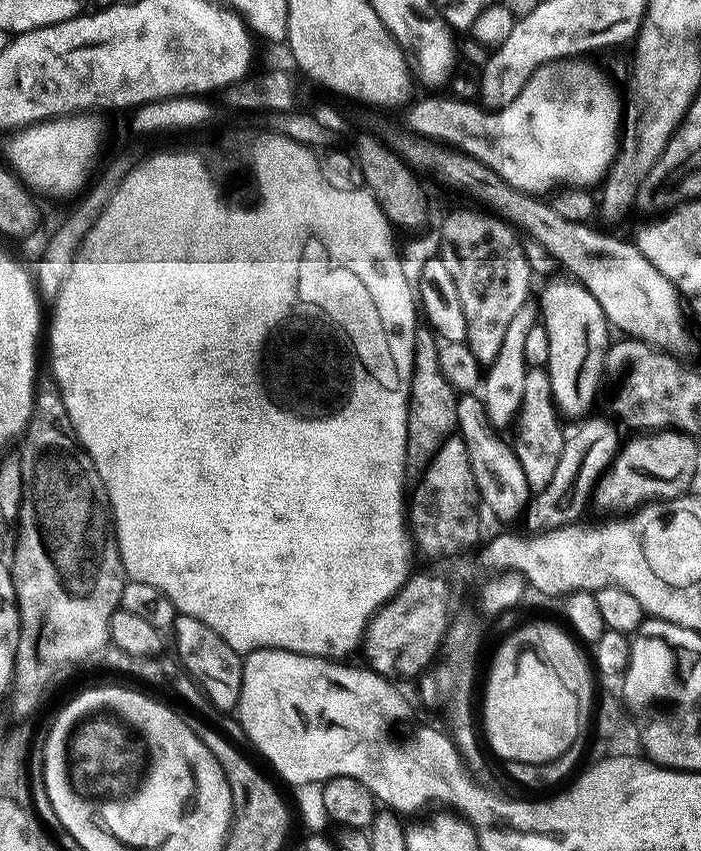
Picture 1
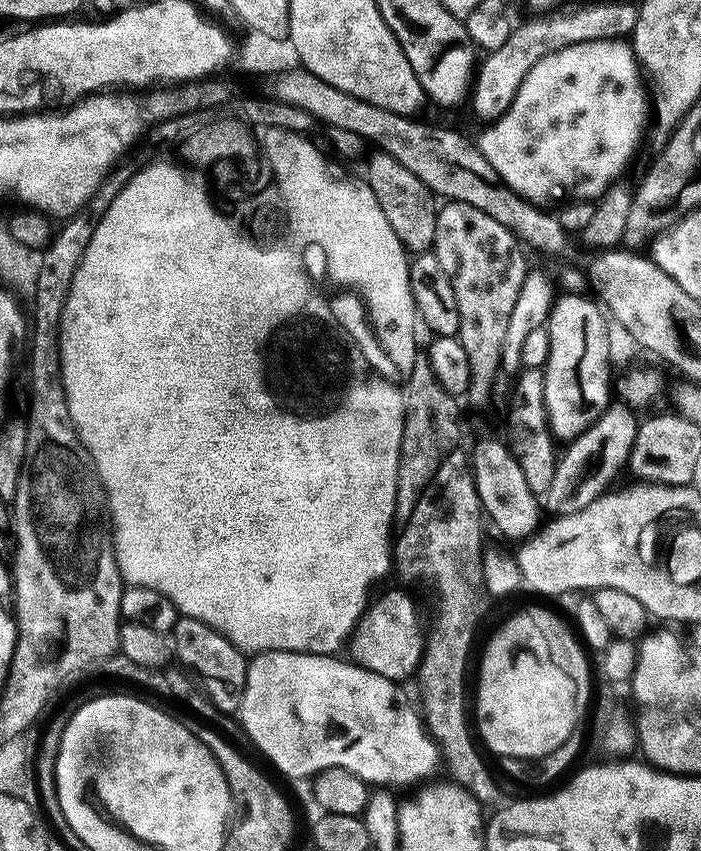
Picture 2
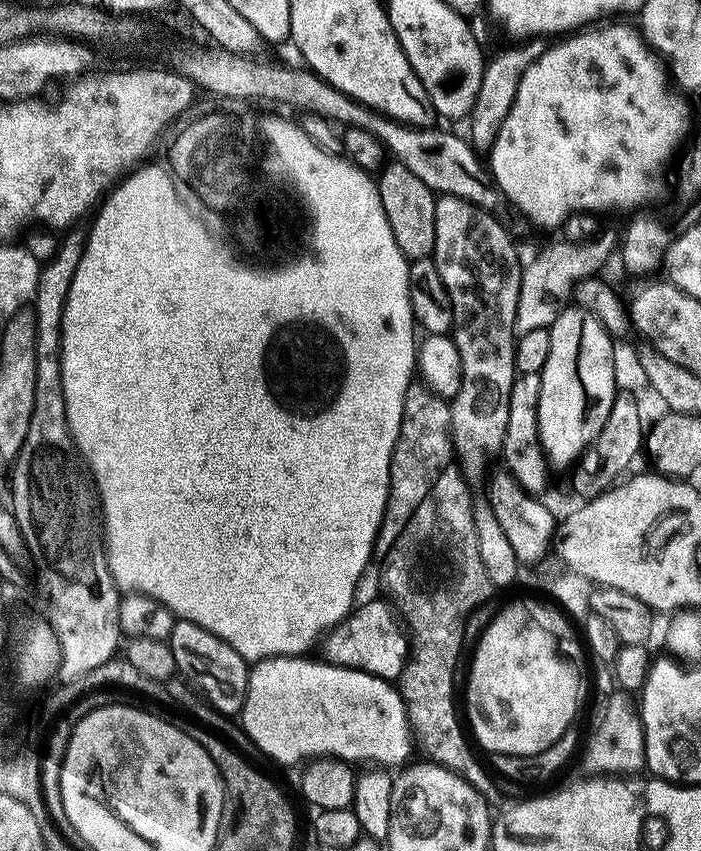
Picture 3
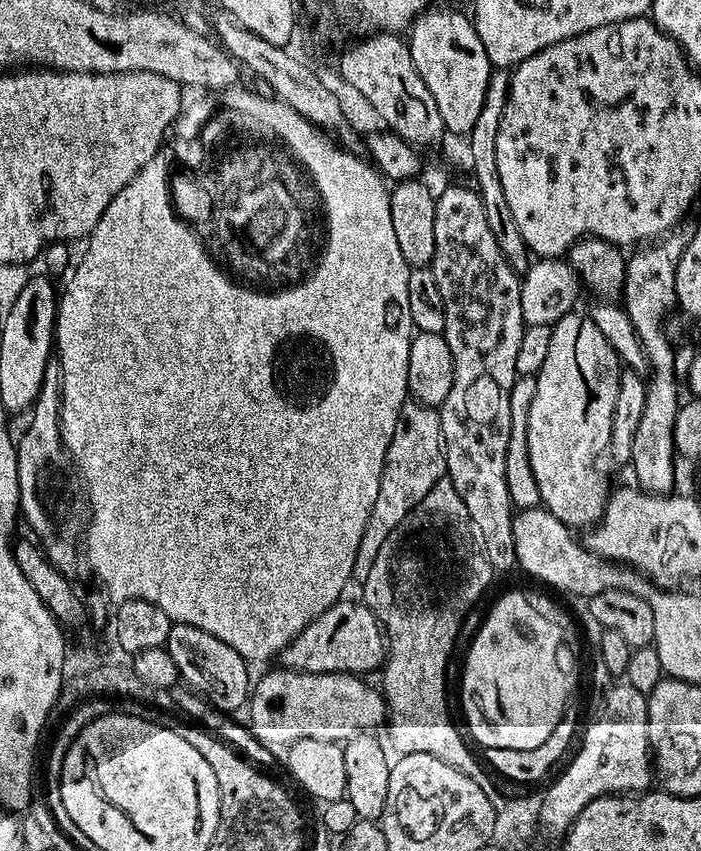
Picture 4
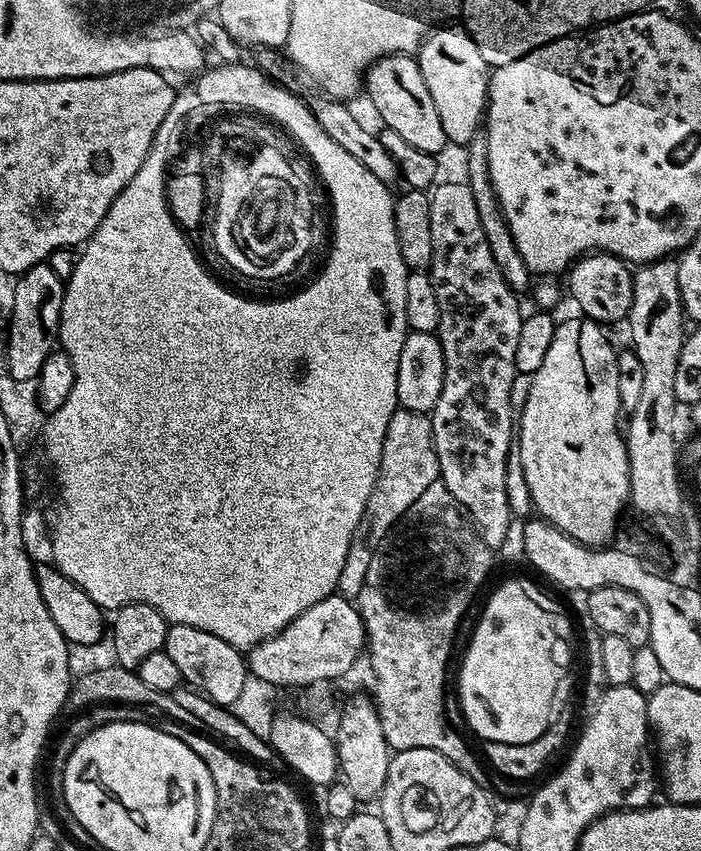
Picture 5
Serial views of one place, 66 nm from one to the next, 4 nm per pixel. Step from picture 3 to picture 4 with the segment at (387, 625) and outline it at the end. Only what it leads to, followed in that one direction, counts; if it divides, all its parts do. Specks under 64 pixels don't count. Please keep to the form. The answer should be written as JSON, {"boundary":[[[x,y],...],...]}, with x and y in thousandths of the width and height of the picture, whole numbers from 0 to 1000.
{"boundary":[[[486,703],[459,722],[448,725],[397,769],[398,784],[412,790],[482,790],[486,792],[521,792],[544,784],[551,774],[551,749],[535,722],[518,707],[508,710],[498,703]]]}

